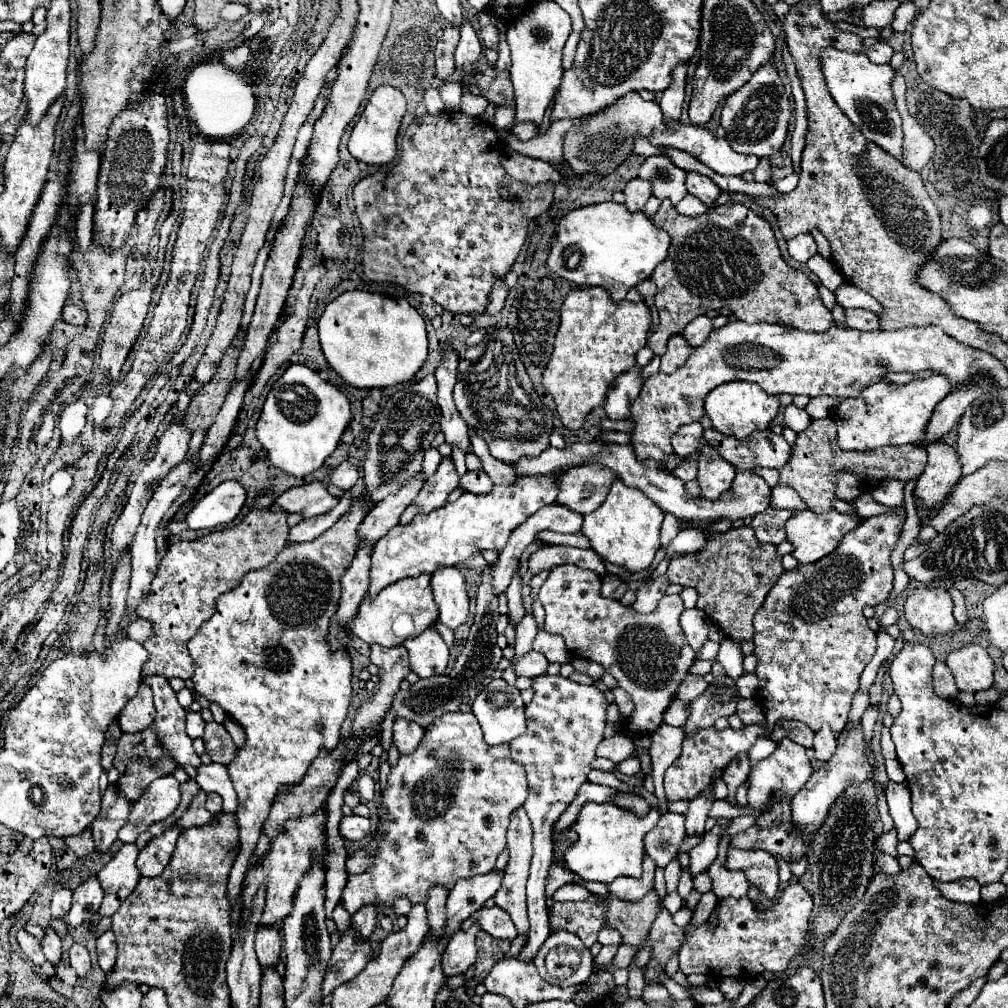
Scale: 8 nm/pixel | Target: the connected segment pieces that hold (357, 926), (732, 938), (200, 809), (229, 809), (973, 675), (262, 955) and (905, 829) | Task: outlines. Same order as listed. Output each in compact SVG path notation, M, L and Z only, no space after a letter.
M364 904L354 916L352 916L352 924L354 930L358 932L358 938L368 938L376 926L376 918L378 918L378 908L374 904Z
M790 882L780 890L778 902L760 908L748 896L722 898L714 908L716 924L710 920L696 926L690 922L684 928L684 942L678 950L679 968L686 975L704 974L710 978L742 978L744 974L784 972L790 960L802 950L808 930L808 916L812 912L810 894L798 884Z
M200 792L200 794L190 802L188 810L176 820L176 828L180 830L180 834L184 834L184 832L190 830L190 828L200 828L200 826L212 822L212 814L206 810L204 800L206 800L206 794Z
M212 762L212 764L202 764L202 766L198 766L196 782L200 784L200 788L202 788L204 792L216 792L216 794L220 794L222 800L224 800L222 812L236 816L238 796L236 796L236 792L234 792L232 780L230 780L228 770L226 770L224 764L214 764L214 762Z
M966 644L960 650L954 650L946 658L948 668L954 674L958 690L980 692L992 688L992 670L994 662L988 656L986 648L980 644Z
M258 928L256 954L262 966L262 972L266 972L266 968L276 968L280 960L280 952L282 952L282 942L280 942L278 928Z
M888 780L886 798L888 798L890 816L898 830L898 840L906 840L906 836L910 836L910 832L914 832L914 828L918 828L918 822L914 820L914 814L912 814L910 790L906 784L896 784L896 782Z

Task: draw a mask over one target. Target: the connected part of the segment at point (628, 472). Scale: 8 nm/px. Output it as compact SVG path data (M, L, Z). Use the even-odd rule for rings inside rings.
M574 442L566 448L546 448L540 456L530 456L514 462L514 470L520 476L546 476L554 474L566 466L584 466L584 464L598 464L604 468L610 468L620 476L620 480L626 486L642 490L658 508L664 512L676 516L678 520L706 520L706 522L720 522L720 520L740 520L746 516L754 516L768 508L770 504L770 486L764 482L764 478L752 474L752 472L736 472L734 484L728 492L724 492L718 500L706 500L702 496L694 498L686 492L684 480L674 476L666 466L662 466L656 460L638 460L634 446L620 446L620 444L588 444L588 442Z

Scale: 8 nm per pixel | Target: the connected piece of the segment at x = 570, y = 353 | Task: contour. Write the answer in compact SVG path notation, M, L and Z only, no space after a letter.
M600 286L572 290L560 308L560 328L552 358L544 370L544 388L554 396L562 424L580 430L586 416L606 402L614 380L632 370L636 352L646 346L652 328L652 310L636 288L630 288L622 302L614 302Z

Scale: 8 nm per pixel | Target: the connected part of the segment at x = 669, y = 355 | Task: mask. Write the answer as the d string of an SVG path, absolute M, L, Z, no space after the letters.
M682 334L680 336L672 336L670 342L668 342L668 350L662 356L660 372L664 372L664 374L676 372L678 368L684 366L684 362L690 358L690 354L692 354L692 348L686 344Z

